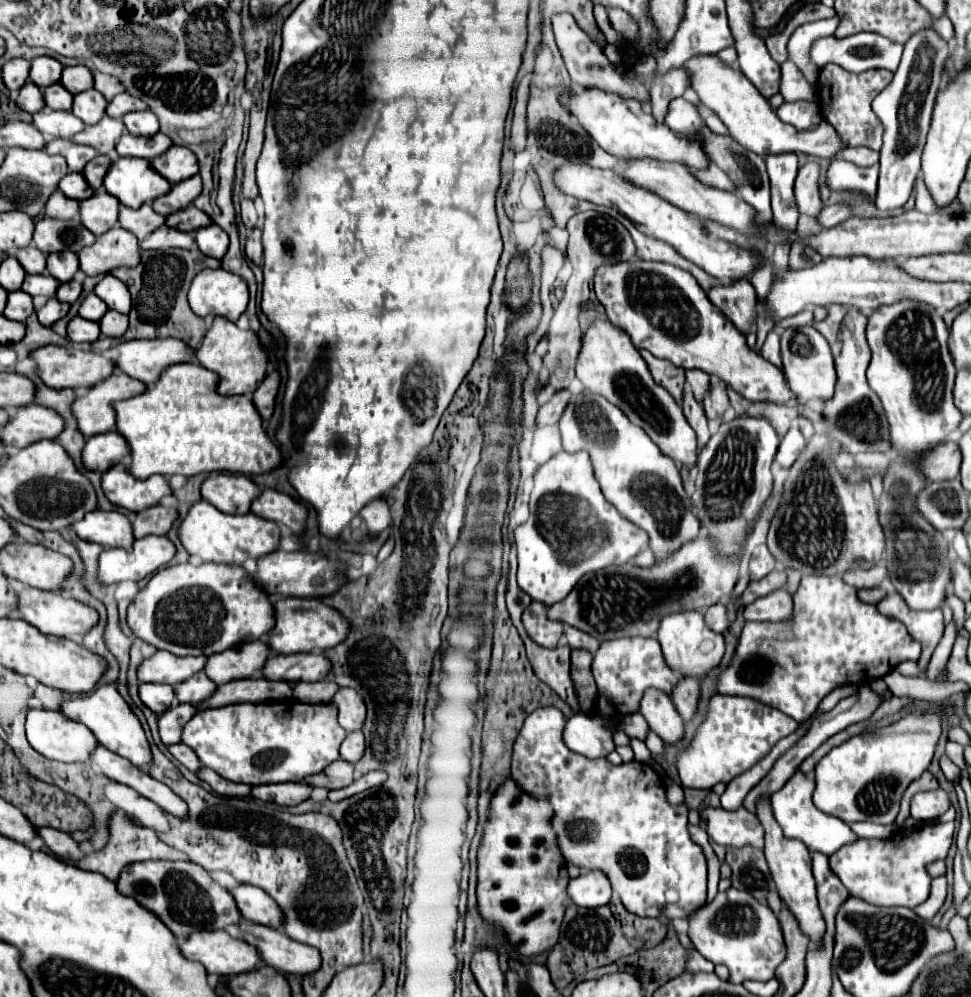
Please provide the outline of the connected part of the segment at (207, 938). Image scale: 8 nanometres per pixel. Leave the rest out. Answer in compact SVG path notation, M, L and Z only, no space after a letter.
M225 930L193 932L179 944L179 950L187 960L201 962L209 974L219 976L247 972L261 962L251 944L229 936Z

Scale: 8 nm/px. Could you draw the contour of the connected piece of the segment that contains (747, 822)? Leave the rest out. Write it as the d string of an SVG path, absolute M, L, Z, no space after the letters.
M707 808L701 814L701 820L705 832L709 834L711 840L725 848L763 848L763 836L765 830L759 822L759 818L751 812L739 810L723 810L723 808Z

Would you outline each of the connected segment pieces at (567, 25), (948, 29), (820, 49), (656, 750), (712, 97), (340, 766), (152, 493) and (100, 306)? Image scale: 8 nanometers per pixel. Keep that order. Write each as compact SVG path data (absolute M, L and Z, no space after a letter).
M563 12L563 14L553 14L551 18L551 26L553 26L553 34L555 34L555 42L557 48L563 56L563 62L567 66L567 72L571 76L571 80L583 88L589 86L597 86L601 90L609 90L609 92L617 92L619 96L625 98L637 98L639 102L647 102L649 96L645 92L645 88L637 88L637 84L629 84L629 80L625 80L625 74L617 74L611 66L611 62L605 58L605 54L591 42L591 38L579 28L579 24L573 20L571 14Z
M947 16L945 18L939 18L933 24L933 30L939 34L939 38L945 38L945 42L949 42L953 38L953 24L951 24L951 20Z
M859 32L847 38L837 40L835 36L827 36L817 40L817 44L813 46L813 62L817 66L825 66L827 62L835 62L841 68L845 68L847 72L865 72L865 70L873 70L873 68L885 68L889 72L895 72L899 66L903 54L903 44L893 42L881 34L875 32Z
M649 730L649 732L647 732L645 744L647 744L647 748L649 748L655 756L661 756L661 754L663 754L663 740L661 740L653 730Z
M701 56L701 60L691 60L685 64L685 68L691 74L691 86L697 92L699 100L711 108L721 122L727 126L729 136L741 144L745 150L757 154L757 156L775 156L775 154L787 154L787 152L803 152L817 158L829 158L833 160L837 152L845 150L845 142L835 132L831 124L825 120L811 130L797 132L791 124L785 124L777 118L777 114L771 110L769 102L757 92L757 88L743 76L741 70L731 70L729 66L721 64L717 56Z
M335 760L323 772L307 776L305 782L309 786L323 786L327 790L343 788L343 786L349 786L353 782L353 766L343 762L343 760Z
M115 464L101 476L101 488L107 500L115 506L127 508L131 512L139 512L141 508L149 508L157 504L159 498L171 494L167 486L167 478L151 476L147 480L137 480L125 472L125 464Z
M93 292L87 294L87 298L83 300L79 308L79 316L83 316L85 320L93 320L93 322L99 322L105 312L107 312L107 304Z

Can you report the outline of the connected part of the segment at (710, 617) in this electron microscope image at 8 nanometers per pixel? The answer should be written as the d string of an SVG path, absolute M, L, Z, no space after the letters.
M713 604L713 606L709 606L707 612L705 612L705 620L707 620L707 624L709 624L709 628L711 628L713 632L723 634L723 632L727 630L727 626L729 626L727 608L725 608L723 604Z

